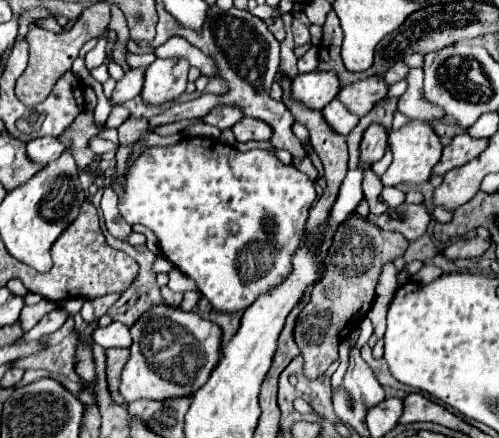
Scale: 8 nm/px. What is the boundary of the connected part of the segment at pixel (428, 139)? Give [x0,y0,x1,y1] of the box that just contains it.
[382,120,442,186]

